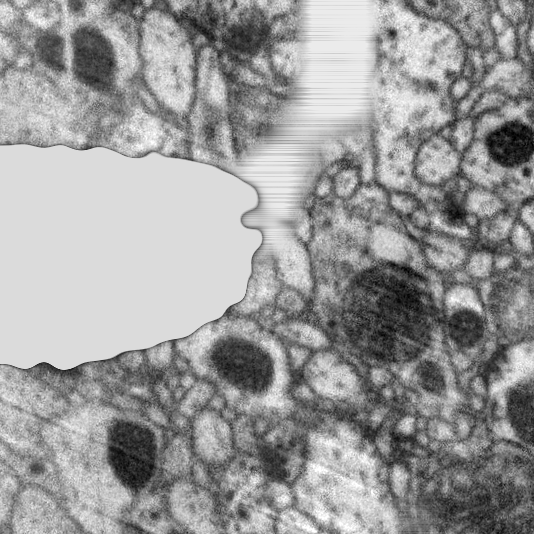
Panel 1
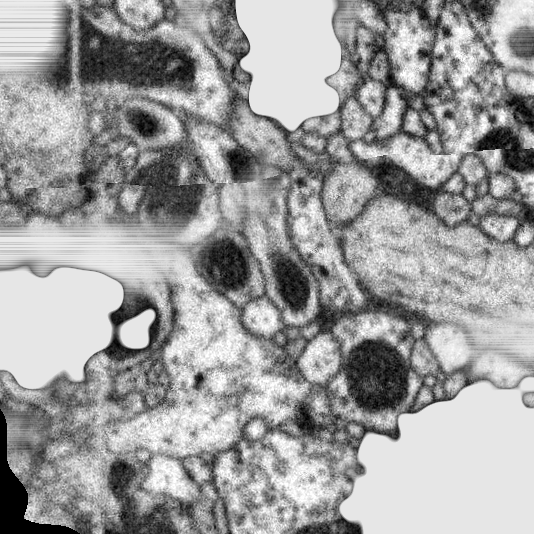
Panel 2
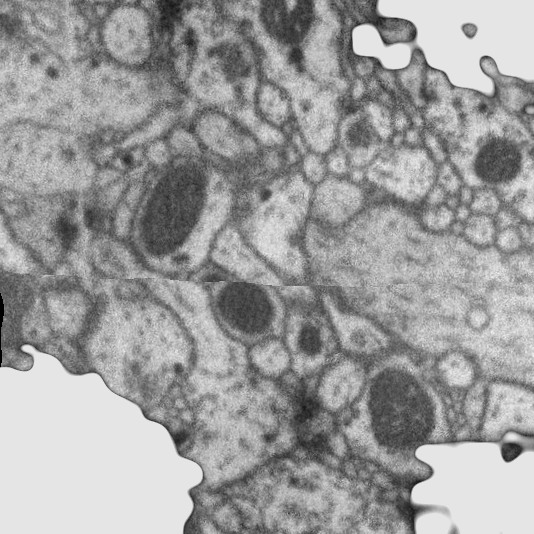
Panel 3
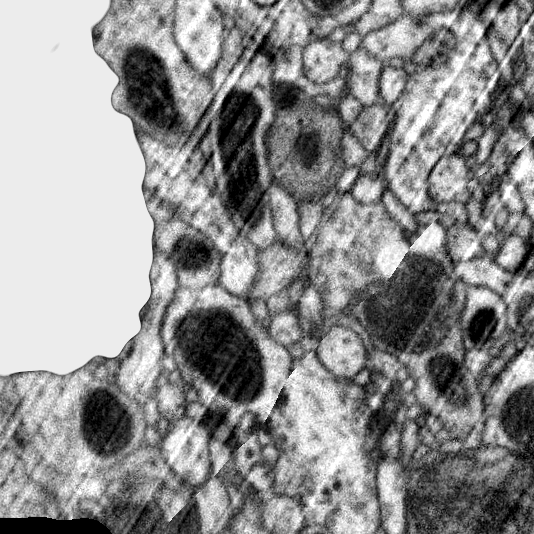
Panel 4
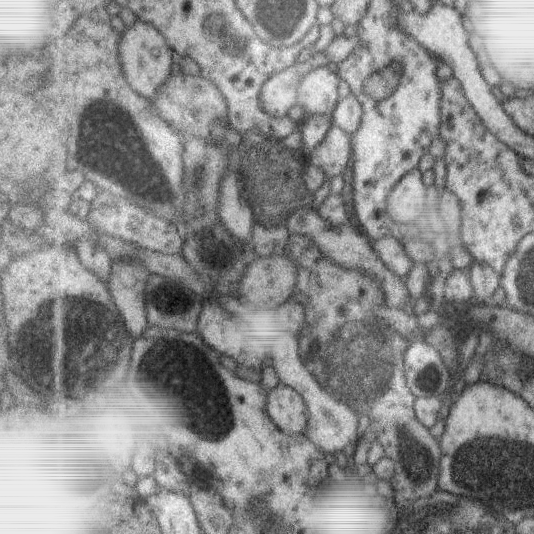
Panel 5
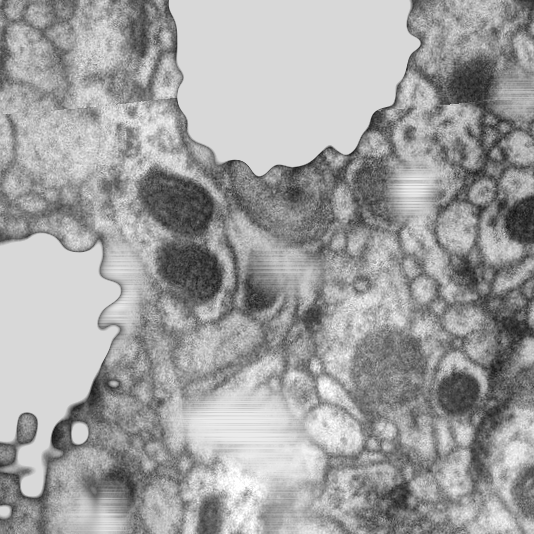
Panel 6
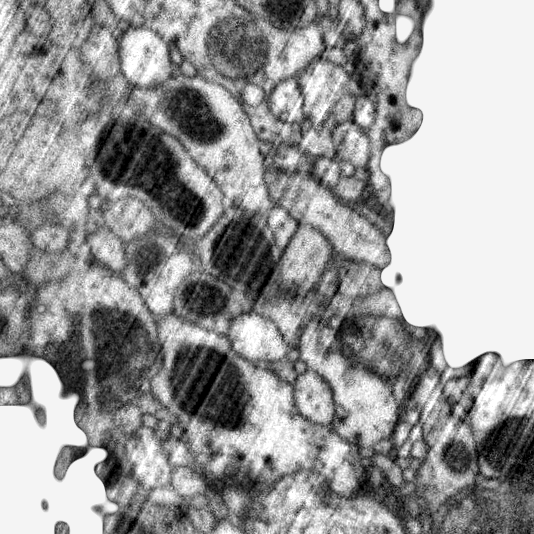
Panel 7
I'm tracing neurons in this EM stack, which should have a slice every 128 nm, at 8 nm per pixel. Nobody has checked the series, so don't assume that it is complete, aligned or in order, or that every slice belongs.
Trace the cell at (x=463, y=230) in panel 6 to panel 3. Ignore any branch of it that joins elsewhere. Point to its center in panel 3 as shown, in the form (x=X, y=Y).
(x=410, y=174)

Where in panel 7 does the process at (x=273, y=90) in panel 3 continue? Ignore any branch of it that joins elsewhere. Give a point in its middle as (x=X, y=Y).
(x=287, y=101)

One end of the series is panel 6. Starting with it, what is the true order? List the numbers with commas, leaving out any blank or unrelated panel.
6, 1, 4, 5, 7, 2, 3

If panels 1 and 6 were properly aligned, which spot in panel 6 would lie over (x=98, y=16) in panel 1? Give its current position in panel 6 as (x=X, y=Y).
(x=111, y=42)

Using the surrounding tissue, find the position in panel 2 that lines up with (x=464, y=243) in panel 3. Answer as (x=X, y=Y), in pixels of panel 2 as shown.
(x=481, y=228)

